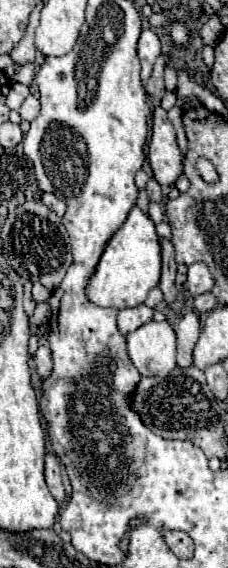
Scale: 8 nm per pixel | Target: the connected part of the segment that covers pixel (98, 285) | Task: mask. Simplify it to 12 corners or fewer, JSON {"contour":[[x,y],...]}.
{"contour":[[133,208],[107,242],[87,296],[145,302],[161,274],[153,220]]}

